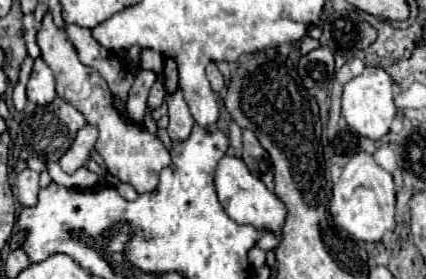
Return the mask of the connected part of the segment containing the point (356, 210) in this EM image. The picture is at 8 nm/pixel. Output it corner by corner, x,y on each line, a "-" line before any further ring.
358,153
354,155
348,165
344,167
340,181
332,187
332,203
330,203
330,215
334,217
337,228
348,233
354,240
376,243
382,239
386,231
392,231
396,227
394,221
394,203
396,203
396,189
392,175
384,171
372,155

